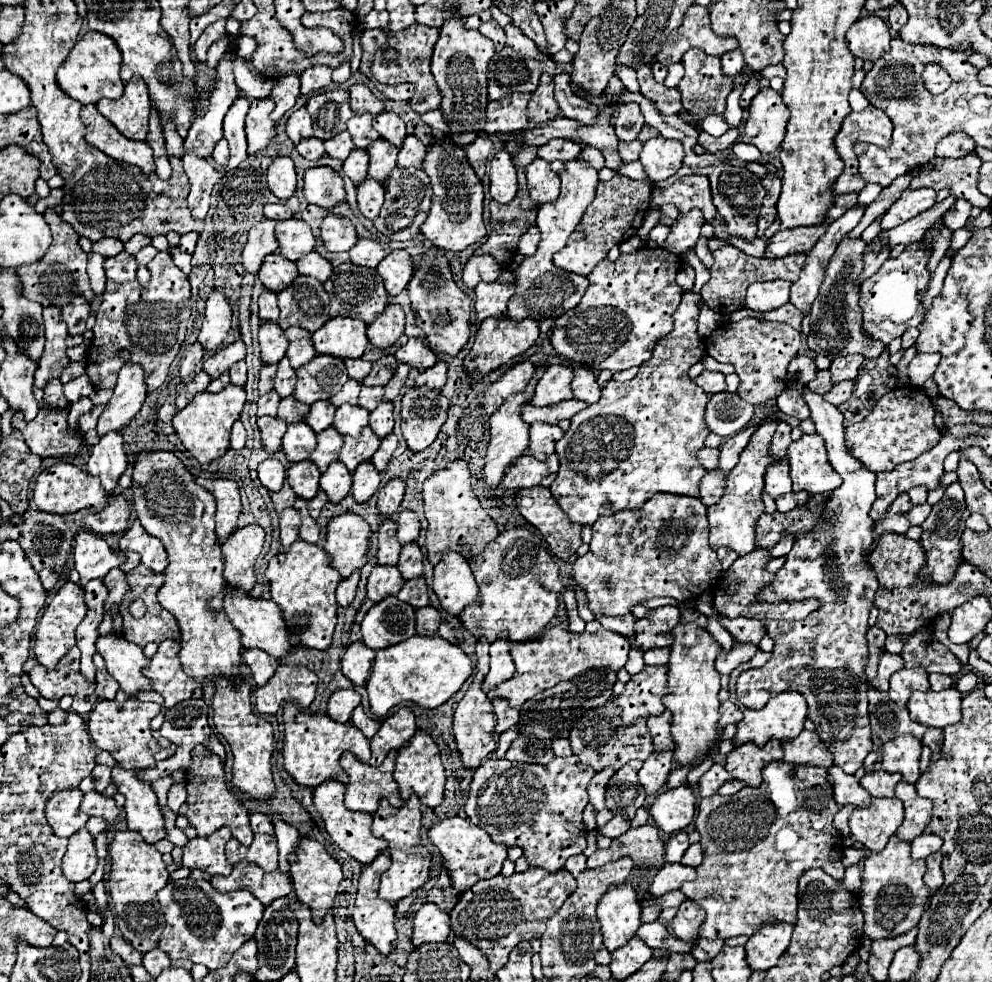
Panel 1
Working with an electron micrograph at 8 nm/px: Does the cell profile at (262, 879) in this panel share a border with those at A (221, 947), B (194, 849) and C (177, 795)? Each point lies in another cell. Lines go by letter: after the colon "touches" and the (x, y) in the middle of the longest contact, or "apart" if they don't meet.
A: touches (238, 889)
B: touches (225, 874)
C: apart

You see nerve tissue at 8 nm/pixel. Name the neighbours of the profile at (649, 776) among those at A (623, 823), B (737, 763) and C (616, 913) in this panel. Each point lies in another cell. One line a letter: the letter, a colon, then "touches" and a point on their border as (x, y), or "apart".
A: apart
B: apart
C: apart

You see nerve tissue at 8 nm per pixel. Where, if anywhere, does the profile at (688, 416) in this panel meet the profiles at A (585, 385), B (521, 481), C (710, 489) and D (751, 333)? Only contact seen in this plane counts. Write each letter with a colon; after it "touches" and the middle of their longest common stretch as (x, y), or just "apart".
A: touches (597, 400)
B: touches (558, 461)
C: touches (699, 482)
D: touches (704, 345)

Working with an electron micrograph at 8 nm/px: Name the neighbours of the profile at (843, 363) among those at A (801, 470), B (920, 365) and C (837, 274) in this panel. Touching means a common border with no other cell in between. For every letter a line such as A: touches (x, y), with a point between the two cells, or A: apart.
A: apart
B: apart
C: touches (849, 354)

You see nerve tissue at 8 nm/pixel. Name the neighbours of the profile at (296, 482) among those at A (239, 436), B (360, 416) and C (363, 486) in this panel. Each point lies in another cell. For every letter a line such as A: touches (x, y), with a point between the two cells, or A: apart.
A: apart
B: apart
C: apart

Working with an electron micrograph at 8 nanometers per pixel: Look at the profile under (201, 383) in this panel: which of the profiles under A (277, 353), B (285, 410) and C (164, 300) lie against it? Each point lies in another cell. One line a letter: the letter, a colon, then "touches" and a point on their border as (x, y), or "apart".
A: apart
B: apart
C: apart

